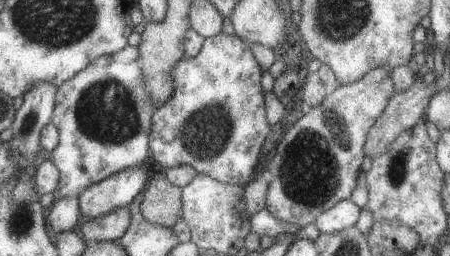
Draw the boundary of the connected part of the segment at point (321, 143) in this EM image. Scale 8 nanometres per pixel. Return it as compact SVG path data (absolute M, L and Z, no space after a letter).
M376 67L360 77L356 82L340 85L326 95L318 106L296 120L274 150L268 170L271 178L267 184L265 209L280 222L290 222L303 227L313 222L318 213L328 210L338 201L348 199L356 186L356 177L362 164L363 144L369 128L382 114L389 98L395 93L391 71L386 67Z

